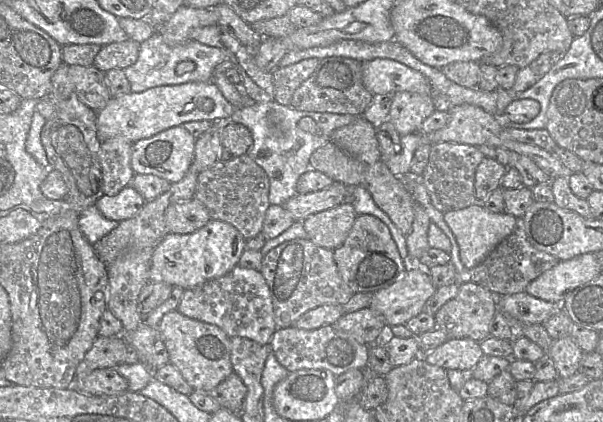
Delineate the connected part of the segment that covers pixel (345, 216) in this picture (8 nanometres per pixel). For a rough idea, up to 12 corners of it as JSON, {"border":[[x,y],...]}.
{"border":[[346,202],[310,215],[302,224],[311,242],[335,250],[356,216]]}

